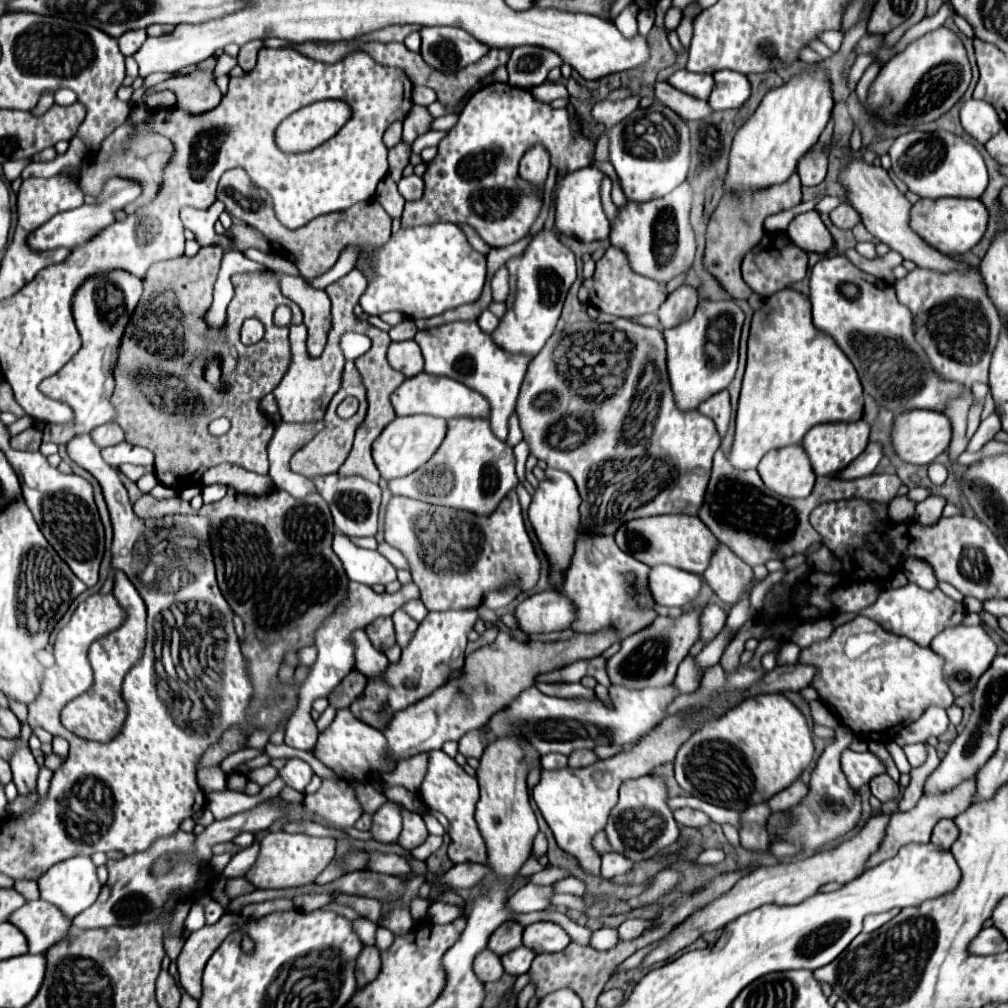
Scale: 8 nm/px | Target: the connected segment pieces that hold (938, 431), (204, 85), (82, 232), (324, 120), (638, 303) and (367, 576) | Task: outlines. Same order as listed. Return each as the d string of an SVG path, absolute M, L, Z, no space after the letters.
M912 409L908 413L902 413L892 431L892 443L896 453L900 455L902 461L912 463L912 465L928 465L932 463L940 453L944 453L950 445L952 439L952 423L950 419L940 413L940 411L930 411L930 409Z
M194 71L190 75L184 75L182 79L172 77L148 89L148 93L160 89L170 89L178 97L176 105L190 115L202 115L214 109L222 99L216 83L212 81L212 71Z
M110 177L104 187L102 193L96 197L96 201L92 205L82 205L64 213L54 215L48 223L44 223L42 227L38 227L38 231L34 231L34 235L30 235L30 243L34 249L58 249L58 247L66 247L68 251L74 251L80 245L86 245L90 239L94 239L100 231L104 231L110 223L116 221L116 211L124 209L128 203L136 201L142 195L142 185L136 179L128 179L128 177Z
M340 99L318 101L318 103L312 103L312 105L306 105L298 113L292 113L288 119L284 119L278 125L278 129L276 129L276 145L286 153L312 151L314 147L328 141L348 119L350 119L350 105L340 101Z
M608 247L604 257L596 263L596 273L592 277L592 293L590 303L598 307L604 313L616 315L616 317L640 317L646 313L658 313L660 305L666 301L666 283L648 279L644 275L638 275L632 271L626 253L618 247Z
M336 535L332 545L334 553L344 563L350 581L358 581L364 585L376 585L376 583L388 585L390 581L396 581L396 569L378 551L360 549L344 535Z

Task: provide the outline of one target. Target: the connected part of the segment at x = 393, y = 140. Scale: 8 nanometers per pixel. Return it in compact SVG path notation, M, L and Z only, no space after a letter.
M394 121L384 133L384 143L386 147L394 147L400 139L402 139L402 121Z

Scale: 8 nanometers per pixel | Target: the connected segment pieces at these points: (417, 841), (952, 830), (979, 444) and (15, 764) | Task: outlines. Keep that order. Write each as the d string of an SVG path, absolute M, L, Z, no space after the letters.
M404 809L402 815L404 815L404 827L402 827L402 833L398 837L398 843L404 849L412 851L414 847L418 847L418 845L422 845L426 841L428 829L426 829L424 819L422 819L420 813L412 813L412 811Z
M940 819L932 831L932 843L942 849L950 849L958 839L960 829L954 819Z
M992 413L990 417L986 417L986 419L980 423L980 427L978 427L978 431L974 433L974 437L970 439L966 451L970 451L970 453L980 451L998 431L1000 431L1000 417L998 417L996 413Z
M16 737L14 741L18 741L18 747L14 749L8 763L12 767L12 775L14 775L14 783L18 787L18 793L26 795L26 793L34 791L40 767L34 761L34 755L32 755L28 743L20 743L20 737Z

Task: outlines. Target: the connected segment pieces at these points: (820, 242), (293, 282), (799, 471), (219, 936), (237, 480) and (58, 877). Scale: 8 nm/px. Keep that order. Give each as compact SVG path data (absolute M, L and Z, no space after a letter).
M816 211L796 215L788 225L788 237L804 251L826 253L834 247L832 235Z
M274 271L280 279L282 295L292 299L304 313L304 325L308 327L308 351L310 357L321 355L326 345L326 333L330 329L330 299L326 291L312 289L302 277L292 277L282 271Z
M802 445L770 451L766 457L762 457L758 473L766 487L770 487L782 497L792 499L808 497L816 481L816 475Z
M224 913L216 925L206 925L196 933L190 933L186 939L186 947L178 957L178 973L180 985L194 999L202 997L202 971L212 951L224 941L224 937L232 931L240 931L246 927L246 919L238 913Z
M220 463L208 469L202 475L202 483L204 485L212 485L212 483L232 485L238 493L254 495L254 497L268 495L274 491L274 481L270 479L270 475L258 475L258 473L246 471L240 465L232 465L232 463Z
M70 857L66 861L56 863L38 879L38 885L40 885L40 899L54 903L62 913L70 917L76 917L78 913L88 909L102 891L102 883L98 881L96 875L96 865L92 863L90 857Z

